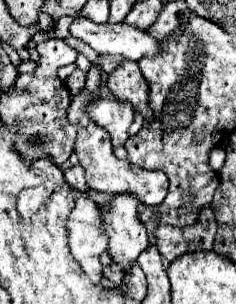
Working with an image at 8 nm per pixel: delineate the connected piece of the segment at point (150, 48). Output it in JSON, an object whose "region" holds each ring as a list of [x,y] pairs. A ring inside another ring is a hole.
{"region":[[[80,19],[70,25],[70,35],[82,39],[98,53],[122,55],[130,61],[140,61],[142,57],[158,57],[162,47],[146,29],[132,27],[126,23],[94,23],[90,19]]]}

